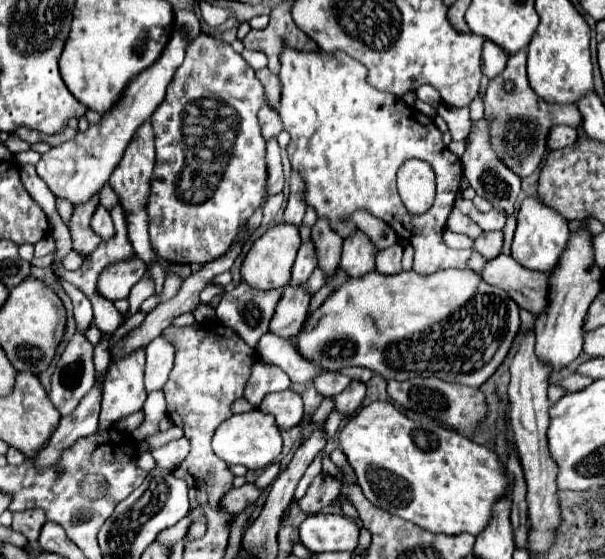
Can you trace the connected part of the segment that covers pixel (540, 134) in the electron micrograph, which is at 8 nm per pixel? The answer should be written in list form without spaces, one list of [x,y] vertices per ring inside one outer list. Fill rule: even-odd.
[[[527,51],[509,55],[503,75],[499,75],[499,79],[489,81],[485,95],[485,115],[487,115],[485,119],[489,121],[489,143],[497,153],[497,157],[521,179],[529,177],[547,155],[547,135],[553,127],[557,125],[573,127],[581,123],[577,107],[549,105],[531,91],[525,73],[525,61],[527,61]],[[505,81],[513,83],[511,91],[505,91]]]

